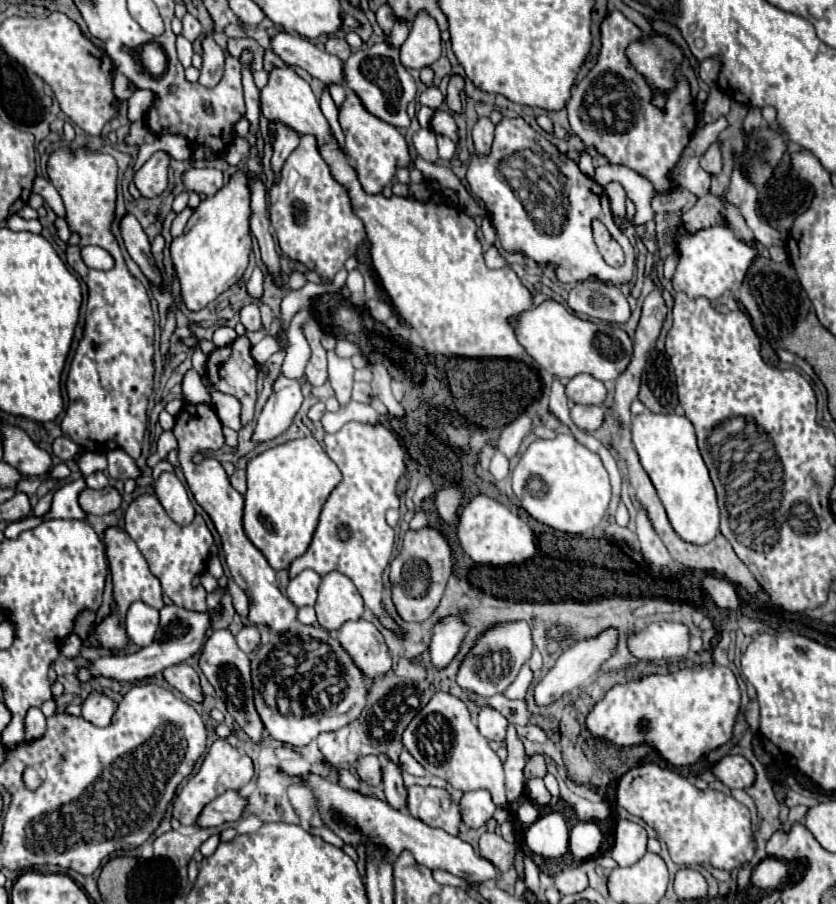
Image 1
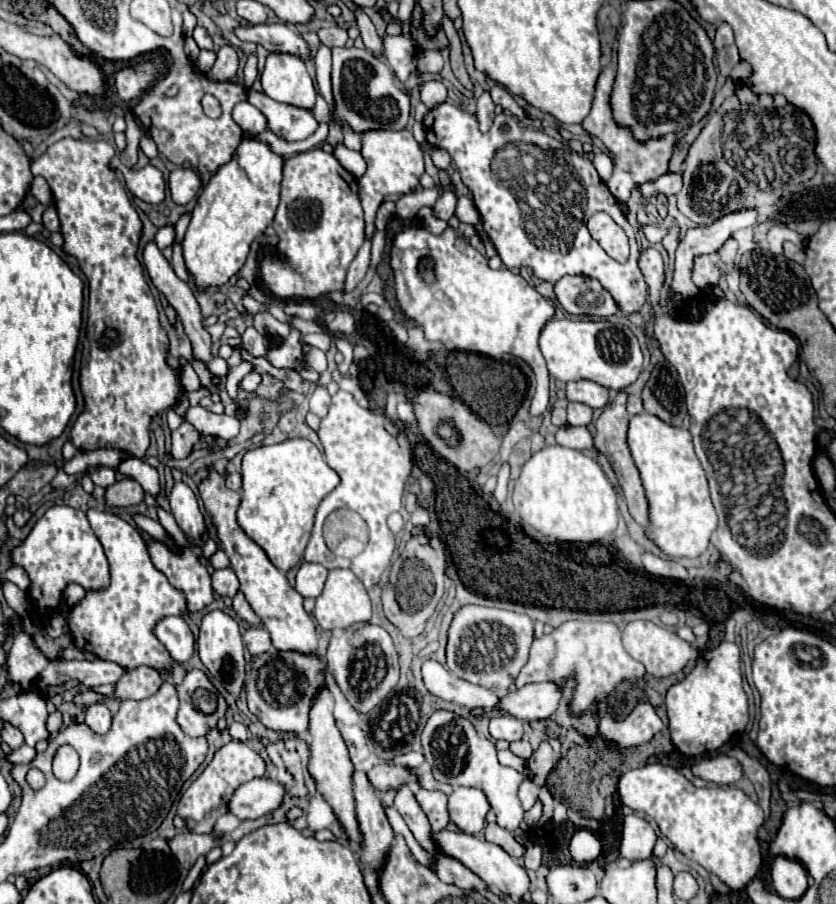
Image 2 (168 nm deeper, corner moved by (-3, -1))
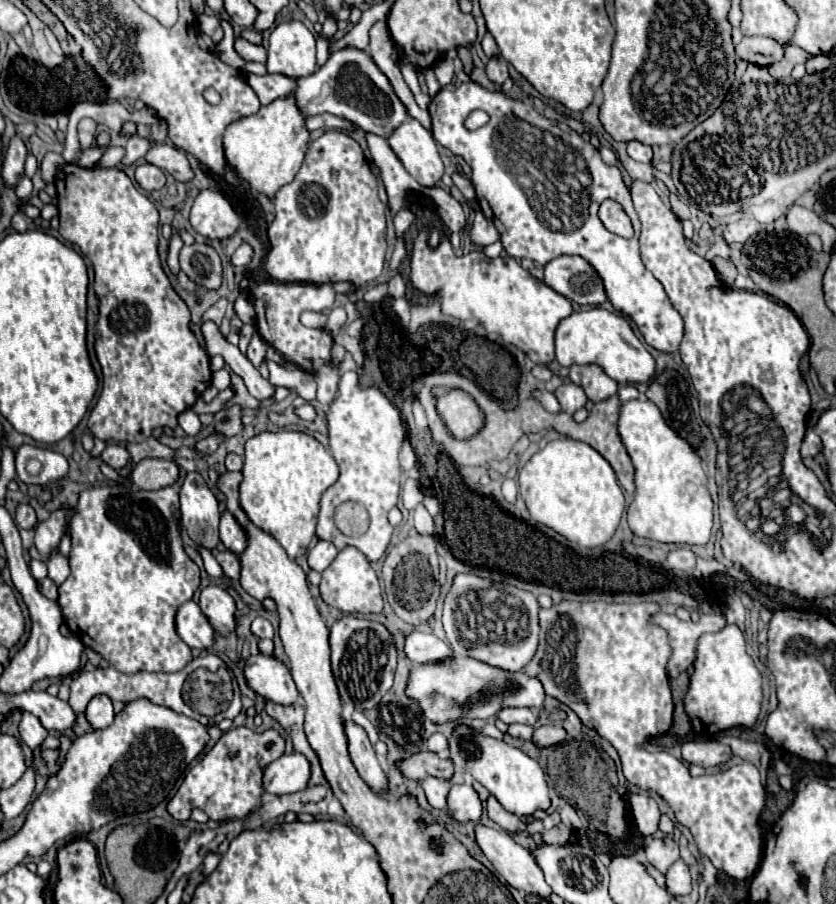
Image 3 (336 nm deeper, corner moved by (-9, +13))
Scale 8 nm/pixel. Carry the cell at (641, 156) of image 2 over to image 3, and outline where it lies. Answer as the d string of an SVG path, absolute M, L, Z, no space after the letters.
M631 142L631 144L627 144L627 154L629 154L633 160L643 162L643 164L649 164L651 158L653 158L651 148L645 146L645 144L639 144L639 142Z

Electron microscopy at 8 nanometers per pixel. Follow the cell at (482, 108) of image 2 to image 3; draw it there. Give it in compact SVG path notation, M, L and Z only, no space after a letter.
M493 56L489 62L487 62L487 76L497 82L497 84L503 84L507 78L509 78L509 72L507 72L507 62L501 58L501 56Z

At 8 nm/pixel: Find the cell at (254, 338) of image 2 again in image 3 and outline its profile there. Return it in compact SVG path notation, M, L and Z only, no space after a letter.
M255 330L255 336L251 338L251 344L249 344L249 348L247 348L247 358L249 358L249 362L251 362L255 368L259 368L261 362L263 362L263 358L265 358L265 352L267 352L267 344L265 344L265 340L259 336L259 332Z

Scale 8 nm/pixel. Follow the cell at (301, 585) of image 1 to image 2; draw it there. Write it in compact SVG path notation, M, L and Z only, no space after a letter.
M303 562L297 572L297 578L295 578L297 580L295 590L303 598L317 598L323 592L325 578L327 578L327 568L323 568L321 564Z

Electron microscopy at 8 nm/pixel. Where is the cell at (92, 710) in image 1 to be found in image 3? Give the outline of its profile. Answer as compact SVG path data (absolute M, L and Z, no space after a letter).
M95 696L89 706L87 706L87 712L85 712L89 724L95 728L95 730L103 730L107 726L111 726L113 722L113 704L107 696Z

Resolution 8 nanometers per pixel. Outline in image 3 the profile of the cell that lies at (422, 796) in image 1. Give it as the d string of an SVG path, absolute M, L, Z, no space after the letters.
M425 778L419 782L425 790L425 796L427 796L427 802L433 806L433 808L445 808L447 804L447 794L449 794L449 788L451 784L447 780L441 780L441 778Z

